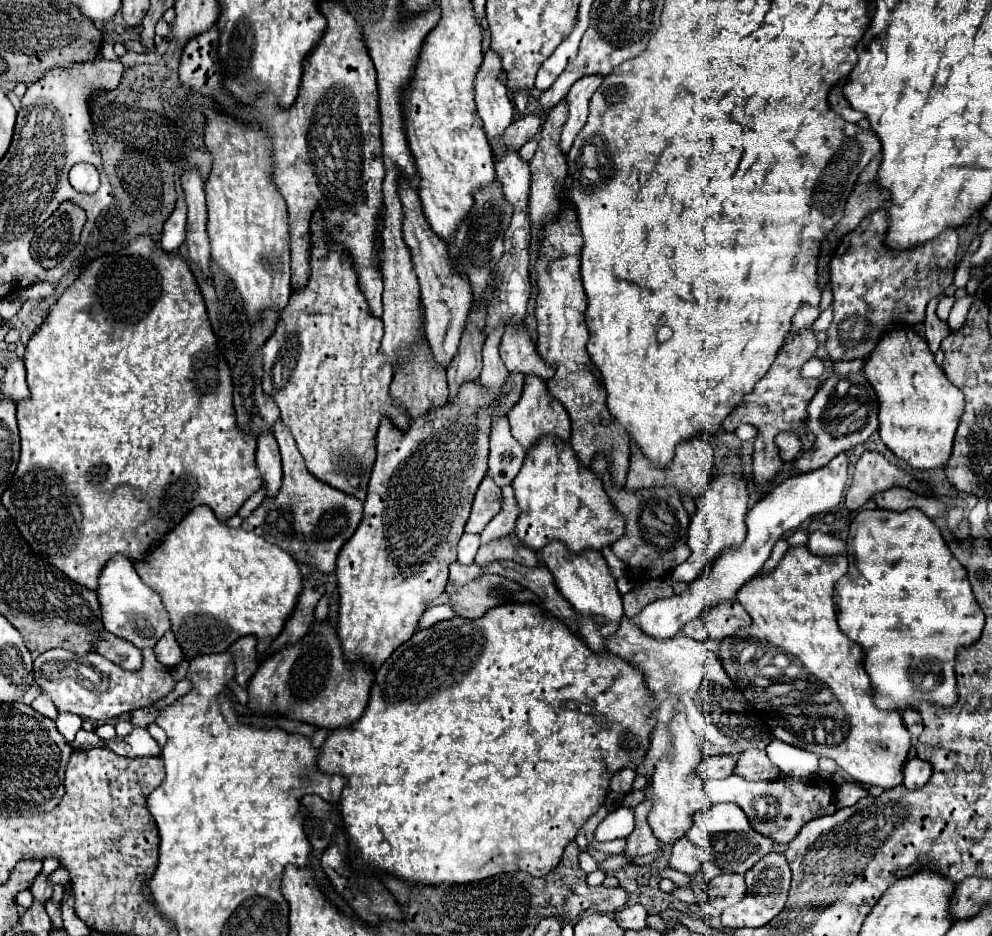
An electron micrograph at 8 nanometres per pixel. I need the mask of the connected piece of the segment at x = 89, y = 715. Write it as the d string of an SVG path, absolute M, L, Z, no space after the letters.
M51 649L41 653L35 659L35 683L43 689L43 693L47 693L53 703L57 705L57 711L71 711L83 719L109 719L109 717L119 717L125 715L129 711L141 709L141 707L149 707L153 705L157 699L163 699L165 695L169 695L175 687L175 681L171 677L171 671L163 665L159 665L159 661L155 659L153 649L143 649L143 667L139 671L125 671L123 667L111 663L109 659L105 659L99 653L85 653L83 657L71 653L71 651L63 651L63 649Z

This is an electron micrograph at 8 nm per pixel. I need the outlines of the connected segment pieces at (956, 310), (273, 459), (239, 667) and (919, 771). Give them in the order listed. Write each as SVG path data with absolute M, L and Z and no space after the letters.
M965 295L963 299L957 299L957 301L955 301L955 305L953 305L951 313L949 313L949 319L947 319L951 329L959 329L959 327L965 323L967 311L969 311L973 299L975 299L975 295Z
M259 433L257 437L257 467L263 473L267 495L275 495L281 487L281 455L277 441L271 433Z
M253 635L241 637L239 641L235 641L235 645L231 645L231 649L227 649L231 655L235 655L235 681L241 687L249 685L249 679L253 677L255 669L257 669L257 651L255 651L257 639Z
M915 757L903 763L903 785L909 791L921 789L929 781L929 777L931 777L931 765L927 765L925 761Z

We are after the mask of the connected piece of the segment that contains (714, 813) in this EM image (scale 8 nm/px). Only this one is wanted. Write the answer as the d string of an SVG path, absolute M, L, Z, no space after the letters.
M711 803L709 809L695 813L693 827L687 831L687 837L695 841L695 845L703 847L709 853L709 859L713 859L715 865L727 873L745 873L751 865L755 865L755 861L775 849L775 843L767 841L767 837L759 837L759 833L747 825L745 813L731 803Z

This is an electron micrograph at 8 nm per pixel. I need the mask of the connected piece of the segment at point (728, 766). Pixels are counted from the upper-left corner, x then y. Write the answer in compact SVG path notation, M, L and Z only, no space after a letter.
M709 757L709 759L699 763L697 775L703 781L723 779L723 777L729 777L733 773L733 765L735 765L735 757Z

